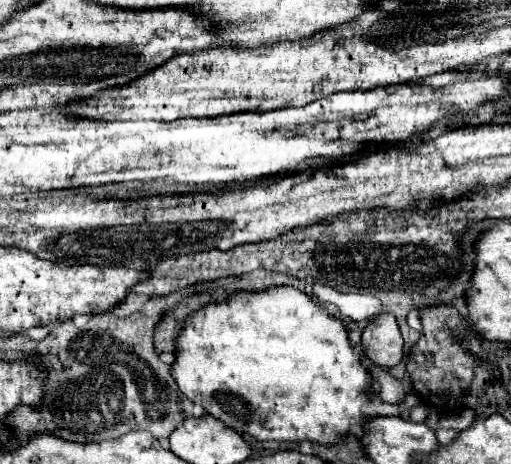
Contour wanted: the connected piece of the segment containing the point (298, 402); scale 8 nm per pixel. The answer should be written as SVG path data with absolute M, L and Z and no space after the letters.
M272 286L266 290L236 290L228 296L226 302L212 302L202 306L198 312L184 318L182 330L174 338L174 354L176 360L172 364L172 376L178 384L178 388L194 402L200 404L210 416L222 420L226 426L232 426L240 434L250 434L256 440L286 440L286 442L318 442L324 446L330 446L338 442L340 436L344 436L350 430L358 430L366 418L360 414L360 408L370 402L364 396L366 386L370 384L370 374L366 364L362 362L362 356L354 352L354 348L348 342L348 332L342 324L342 320L330 316L320 304L316 304L310 296L306 296L302 290L290 288L290 286Z

